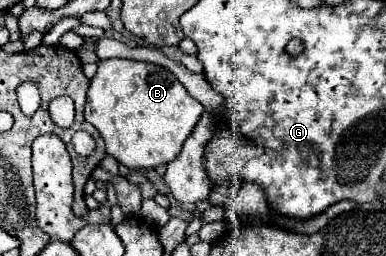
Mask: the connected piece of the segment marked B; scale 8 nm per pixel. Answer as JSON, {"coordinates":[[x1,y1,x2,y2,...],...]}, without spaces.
{"coordinates":[[131,59,99,61,85,103,85,121,101,133,107,153,129,169,155,169,171,163,203,113,205,107,187,93,171,71]]}

